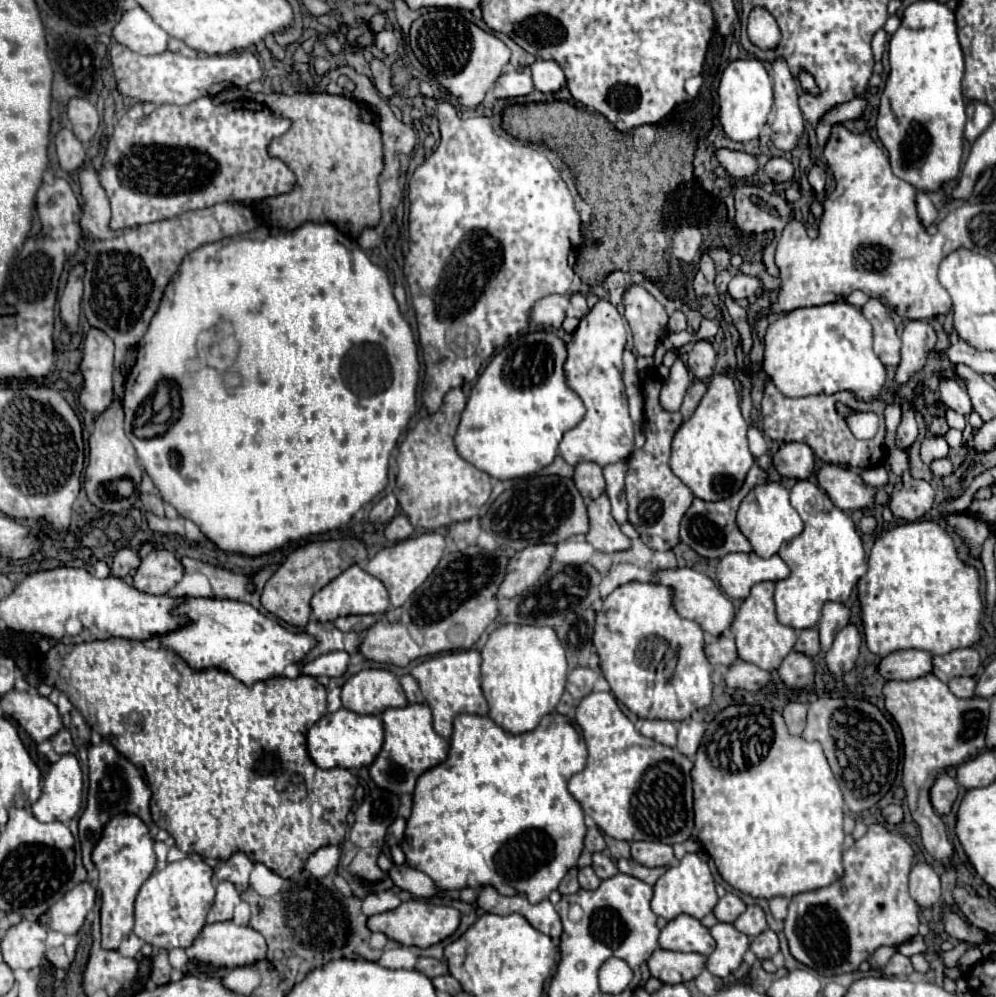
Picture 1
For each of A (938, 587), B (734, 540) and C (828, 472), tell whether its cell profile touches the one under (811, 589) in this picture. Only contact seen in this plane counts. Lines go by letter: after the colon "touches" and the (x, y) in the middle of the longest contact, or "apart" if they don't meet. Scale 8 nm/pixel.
A: touches (866, 569)
B: apart
C: touches (830, 499)

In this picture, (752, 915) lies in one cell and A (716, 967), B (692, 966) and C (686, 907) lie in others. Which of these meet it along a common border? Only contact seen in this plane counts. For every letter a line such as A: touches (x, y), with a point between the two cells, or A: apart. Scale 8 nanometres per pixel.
A: touches (740, 931)
B: apart
C: apart

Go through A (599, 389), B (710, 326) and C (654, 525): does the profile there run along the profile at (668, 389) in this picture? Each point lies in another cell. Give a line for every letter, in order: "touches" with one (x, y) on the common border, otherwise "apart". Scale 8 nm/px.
A: apart
B: apart
C: touches (662, 404)

